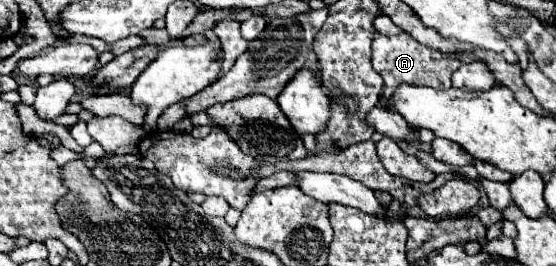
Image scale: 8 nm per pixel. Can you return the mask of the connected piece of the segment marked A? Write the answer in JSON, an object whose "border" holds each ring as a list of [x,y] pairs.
{"border":[[[402,32],[398,36],[380,36],[376,34],[372,42],[372,66],[374,70],[384,78],[384,90],[382,96],[388,100],[400,84],[412,84],[412,86],[430,86],[436,90],[448,90],[450,88],[450,76],[462,66],[462,62],[456,56],[442,54],[436,50],[430,50],[416,42],[410,34]]]}

